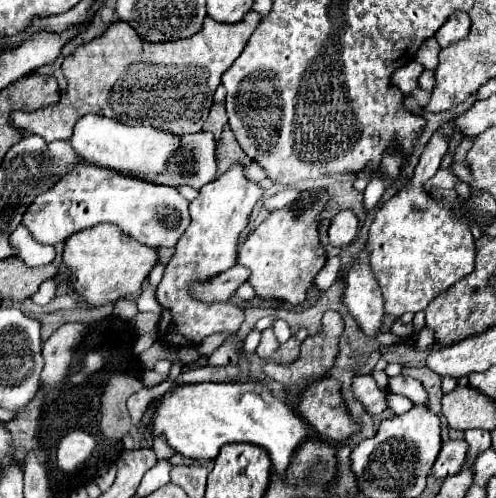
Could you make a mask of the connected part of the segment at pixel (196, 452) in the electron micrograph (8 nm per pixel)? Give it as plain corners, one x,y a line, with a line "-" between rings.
259,381
179,385
157,403
151,433
163,437
173,451
189,459
215,459
227,443
253,443
267,449
279,475
285,475
293,451
315,435
285,401
273,397

